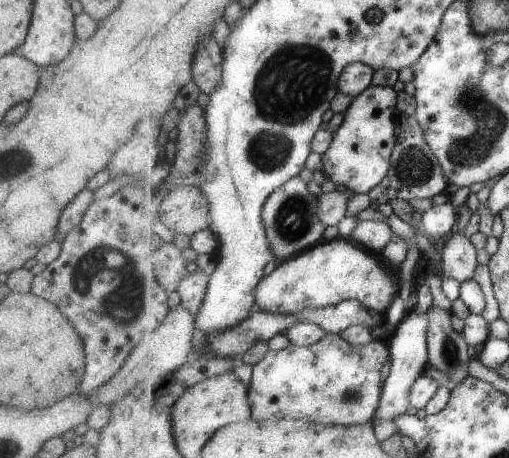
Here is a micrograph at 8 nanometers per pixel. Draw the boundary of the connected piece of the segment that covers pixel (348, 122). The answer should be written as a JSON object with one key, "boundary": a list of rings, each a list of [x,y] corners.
{"boundary":[[[368,87],[353,99],[344,113],[343,124],[334,135],[334,142],[322,157],[322,172],[336,185],[341,184],[356,194],[370,194],[391,170],[391,158],[396,148],[396,109],[399,93],[393,87]]]}

